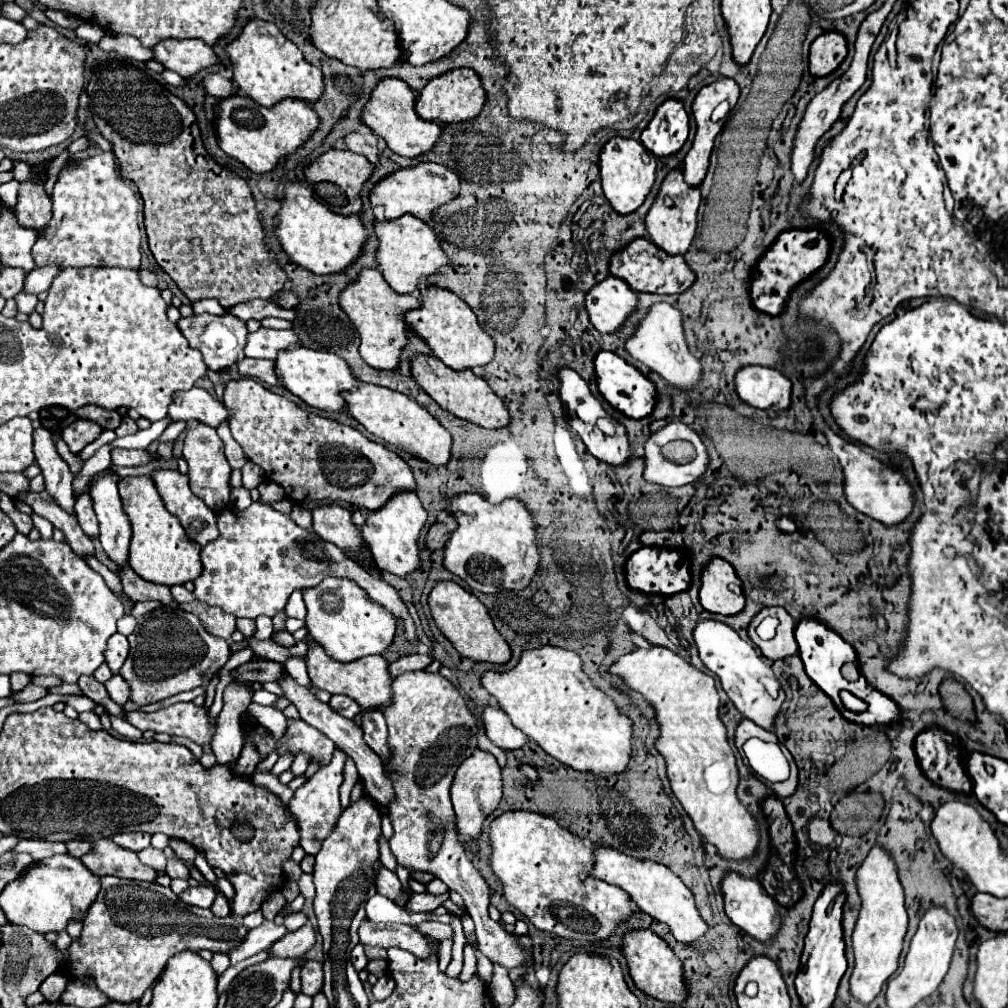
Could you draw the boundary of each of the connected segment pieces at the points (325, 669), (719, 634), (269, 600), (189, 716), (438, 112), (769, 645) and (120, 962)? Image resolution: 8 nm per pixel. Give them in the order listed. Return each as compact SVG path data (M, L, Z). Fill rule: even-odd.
M309 644L309 652L305 656L307 668L309 668L309 678L313 686L319 686L331 694L343 694L345 686L369 686L369 702L371 710L385 710L391 704L391 682L393 676L389 672L389 662L383 656L363 656L355 662L343 664L335 662L319 644Z
M701 620L695 626L695 642L699 648L699 656L703 660L703 664L719 676L723 690L727 692L727 696L731 698L731 702L735 704L735 708L741 712L743 718L759 724L765 730L775 730L775 718L781 712L781 704L783 700L773 700L769 696L769 692L765 690L765 686L757 680L759 674L773 674L771 668L757 656L755 648L741 640L739 634L729 628L723 622L715 622L715 620Z
M263 482L259 484L259 492L261 502L253 502L243 512L235 506L229 506L217 516L219 538L201 550L203 574L195 580L197 600L209 606L219 606L223 612L229 612L237 618L257 618L261 614L275 616L285 608L293 590L317 586L325 576L339 576L357 582L371 600L385 606L395 614L397 620L405 624L405 634L411 642L419 642L413 620L391 584L387 584L383 578L371 576L351 558L345 558L345 554L335 544L321 540L315 532L309 534L287 514L273 510L269 504L279 500L279 492L285 492L283 486L275 482Z
M179 702L151 714L145 714L141 710L125 712L125 720L139 730L167 732L171 736L187 736L197 744L205 746L211 742L215 734L215 726L209 724L207 714L209 710L205 710L203 706L195 706L193 702Z
M457 68L457 70L449 70L441 76L433 78L417 94L415 110L421 118L435 120L441 124L451 124L451 122L465 122L465 120L477 118L479 112L483 110L483 104L485 104L485 90L481 86L479 76L471 68Z
M763 608L749 624L749 636L751 640L761 648L763 656L769 658L769 660L783 660L787 656L793 656L797 654L797 642L795 642L795 620L787 614L785 608ZM767 616L773 616L779 620L779 628L777 628L777 636L769 642L761 640L757 634L755 634L755 628L759 626L759 622Z
M117 876L101 878L101 892L83 920L81 940L73 942L69 956L59 952L61 968L69 976L91 974L97 988L115 1002L135 1002L167 966L167 960L183 950L229 954L239 946L249 930L243 918L217 918L211 910L187 906L183 900L159 884L125 880Z

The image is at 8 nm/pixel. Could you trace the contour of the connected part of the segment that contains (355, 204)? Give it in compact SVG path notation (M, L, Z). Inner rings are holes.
M329 150L319 156L309 168L305 168L307 182L311 188L319 184L329 184L343 194L343 214L361 214L361 190L371 178L373 164L361 154L349 150Z

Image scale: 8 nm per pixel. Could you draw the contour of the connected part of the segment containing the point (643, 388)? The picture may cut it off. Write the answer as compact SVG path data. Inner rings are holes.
M599 352L595 358L595 372L597 372L599 390L613 408L627 414L629 418L647 418L653 414L657 404L657 390L653 382L647 376L643 376L635 366L627 364L623 358L619 358L613 352Z

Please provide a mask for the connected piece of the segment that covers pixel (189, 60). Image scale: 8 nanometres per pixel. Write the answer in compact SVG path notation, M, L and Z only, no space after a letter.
M161 40L153 52L155 60L183 78L191 78L197 72L221 62L213 48L203 40Z

